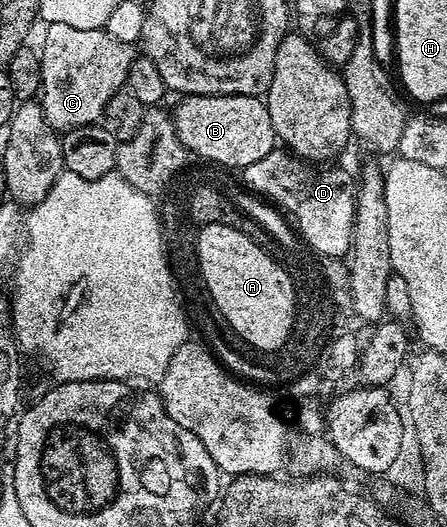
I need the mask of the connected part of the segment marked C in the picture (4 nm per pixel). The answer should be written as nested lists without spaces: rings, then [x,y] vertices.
[[[64,24],[46,25],[43,48],[39,52],[41,62],[41,103],[49,126],[62,134],[71,128],[97,124],[103,120],[103,111],[113,94],[124,91],[127,71],[133,59],[132,45],[117,42],[106,30],[77,30]]]

